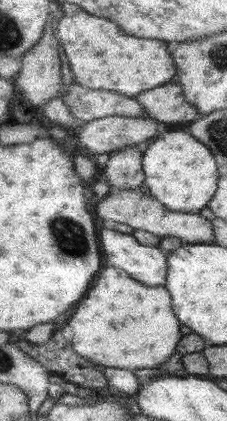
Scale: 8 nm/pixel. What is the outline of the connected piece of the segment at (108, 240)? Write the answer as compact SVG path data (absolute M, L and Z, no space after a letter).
M109 225L101 229L101 245L106 264L127 271L145 285L165 285L168 280L167 253L157 246L139 242L132 234L113 231Z

